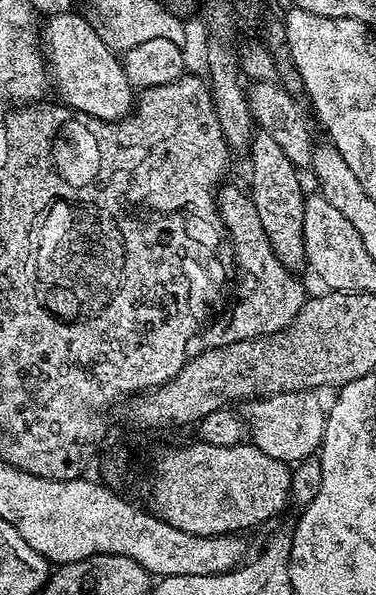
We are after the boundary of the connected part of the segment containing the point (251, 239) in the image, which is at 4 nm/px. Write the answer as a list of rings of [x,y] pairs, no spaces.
[[[225,185],[216,192],[217,211],[221,214],[221,222],[225,225],[225,235],[228,242],[229,239],[233,242],[233,251],[237,254],[238,265],[241,266],[241,296],[238,297],[237,304],[229,311],[229,324],[226,327],[217,323],[218,321],[210,322],[208,326],[193,335],[191,341],[187,341],[185,354],[189,357],[202,355],[204,351],[210,351],[213,347],[225,347],[229,343],[238,343],[248,339],[258,339],[271,333],[279,333],[287,325],[291,325],[291,321],[295,321],[299,309],[305,304],[307,298],[304,285],[297,280],[298,276],[294,272],[288,271],[279,261],[279,257],[275,257],[275,249],[271,249],[271,241],[267,241],[267,233],[259,221],[259,213],[253,204],[253,196],[242,188],[241,191],[237,187]]]

